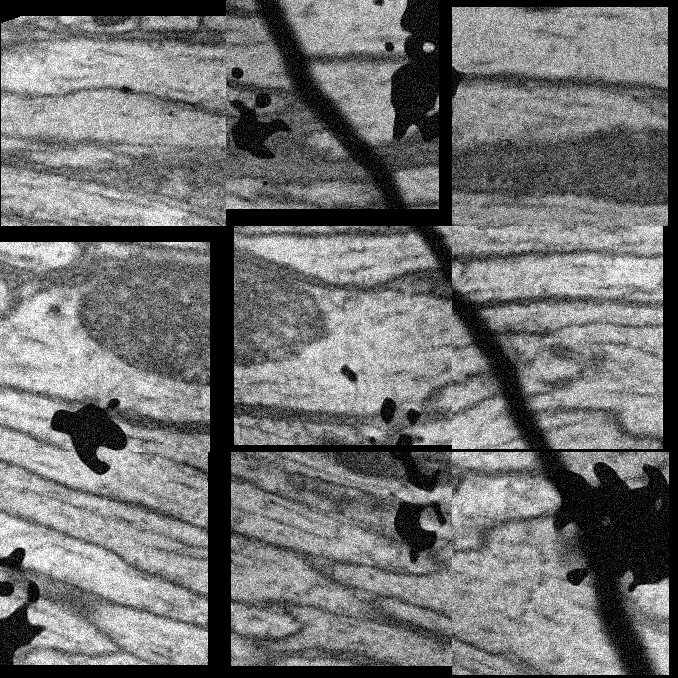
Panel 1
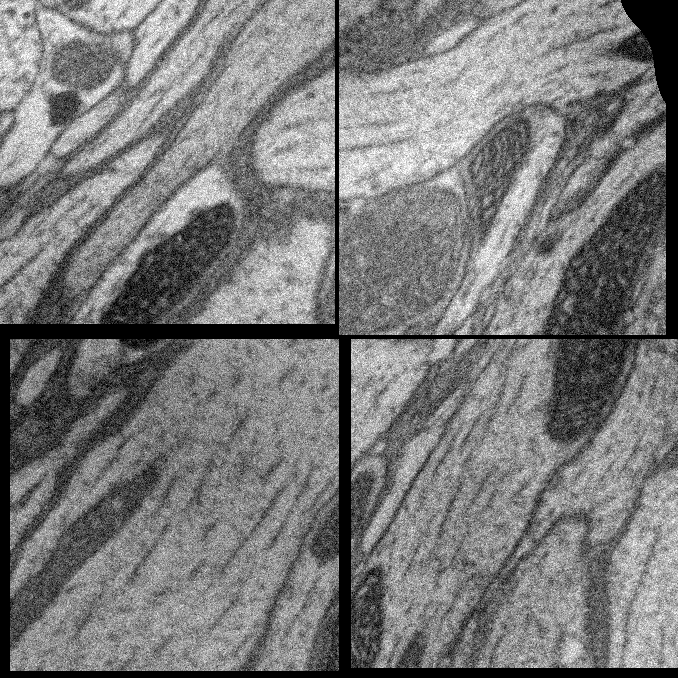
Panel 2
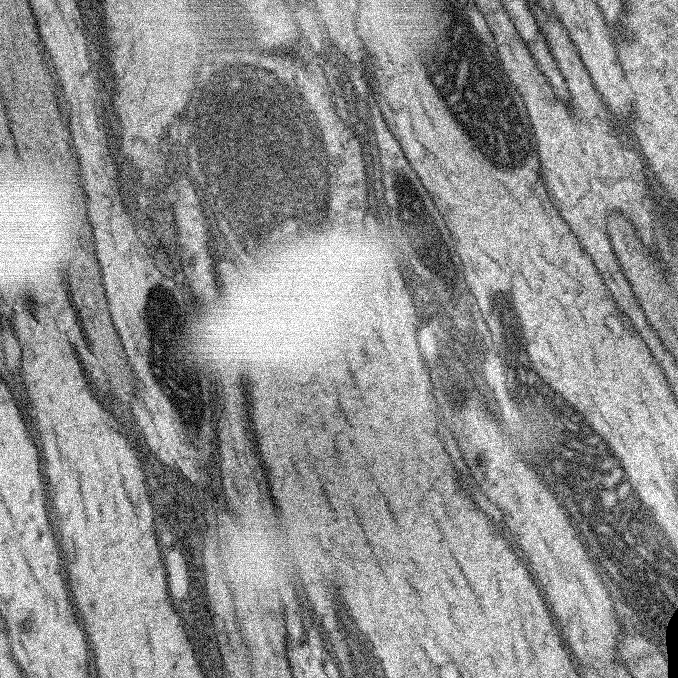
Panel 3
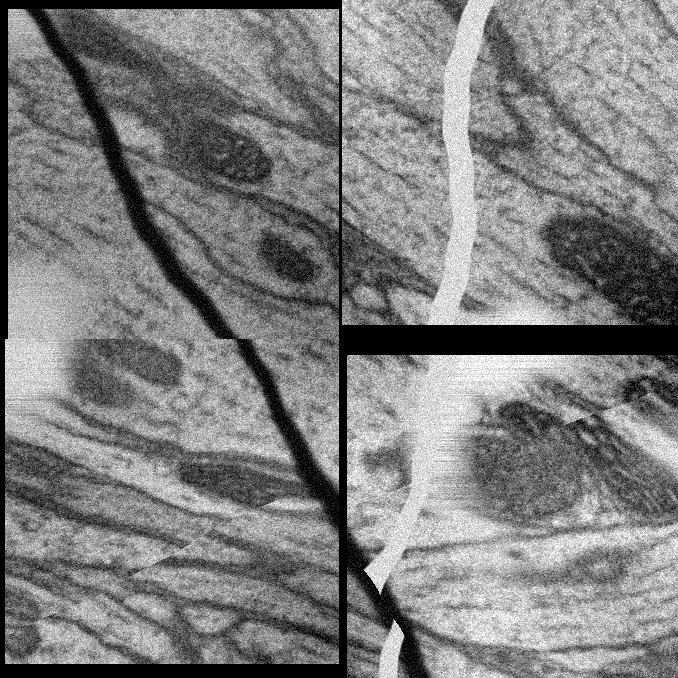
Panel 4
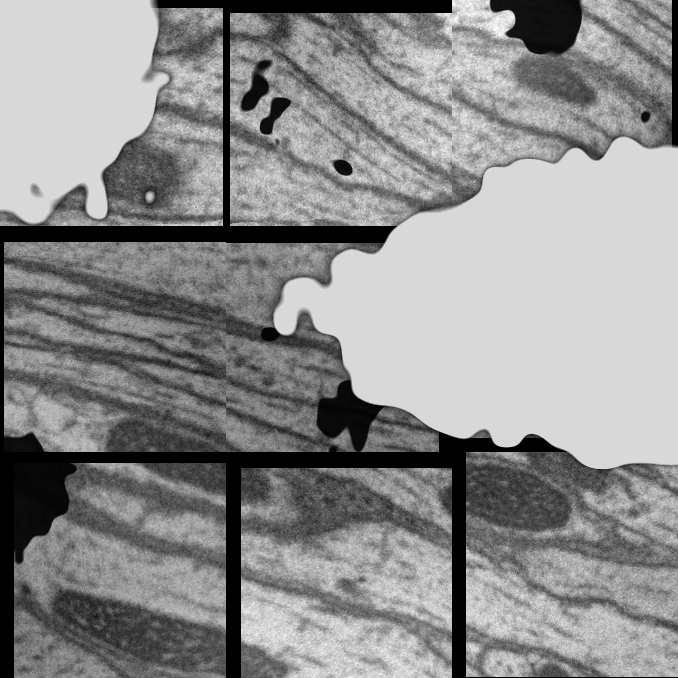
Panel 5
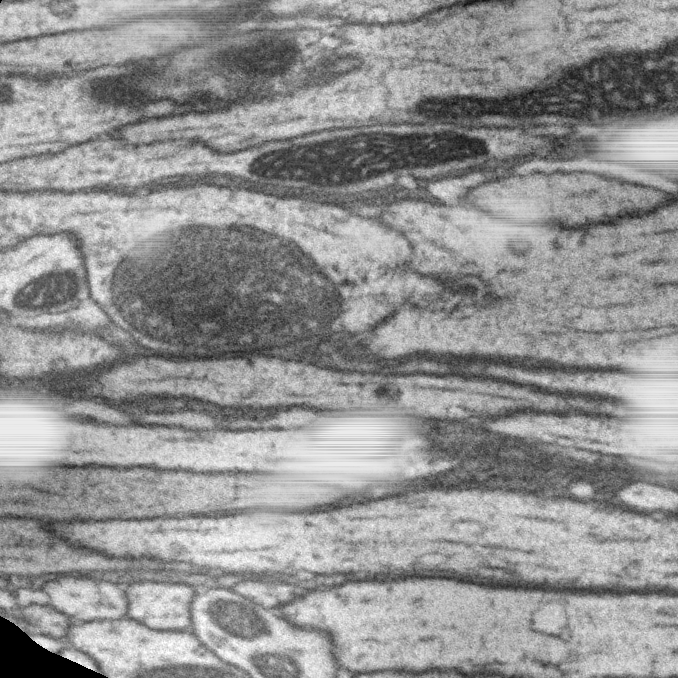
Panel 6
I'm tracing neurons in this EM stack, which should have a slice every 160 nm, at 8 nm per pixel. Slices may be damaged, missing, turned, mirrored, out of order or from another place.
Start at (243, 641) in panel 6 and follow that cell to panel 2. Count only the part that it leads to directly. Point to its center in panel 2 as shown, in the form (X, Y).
(79, 72)

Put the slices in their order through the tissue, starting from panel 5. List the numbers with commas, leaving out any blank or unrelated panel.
5, 1, 6, 3, 2, 4

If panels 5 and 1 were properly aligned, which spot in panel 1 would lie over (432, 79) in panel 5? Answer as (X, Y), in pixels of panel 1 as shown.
(325, 578)

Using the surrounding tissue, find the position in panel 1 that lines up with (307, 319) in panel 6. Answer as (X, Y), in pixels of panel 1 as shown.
(301, 288)

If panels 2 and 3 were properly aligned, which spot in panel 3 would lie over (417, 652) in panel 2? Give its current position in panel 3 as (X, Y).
(617, 370)

